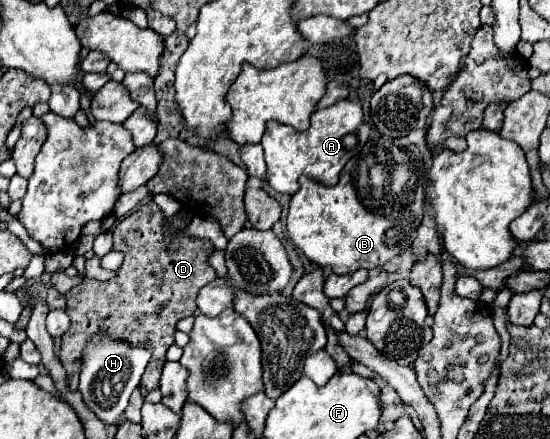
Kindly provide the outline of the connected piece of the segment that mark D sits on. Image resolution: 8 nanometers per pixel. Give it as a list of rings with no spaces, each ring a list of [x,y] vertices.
[[[142,204],[130,216],[122,218],[114,232],[114,250],[124,254],[124,262],[118,268],[116,276],[108,282],[98,282],[84,278],[82,284],[74,286],[68,294],[66,312],[72,318],[68,332],[60,338],[60,354],[58,360],[62,362],[68,378],[68,388],[74,392],[78,390],[78,370],[82,358],[82,346],[90,340],[96,332],[110,332],[116,338],[126,338],[134,342],[134,346],[142,346],[152,352],[150,366],[142,376],[142,386],[146,390],[158,388],[160,372],[166,362],[166,352],[174,344],[176,322],[192,316],[196,312],[196,294],[202,286],[210,284],[216,274],[206,264],[206,258],[214,246],[204,240],[188,238],[188,236],[170,236],[164,238],[162,224],[168,222],[174,228],[182,228],[184,216],[176,214],[172,218],[164,218],[162,210],[154,204]]]

